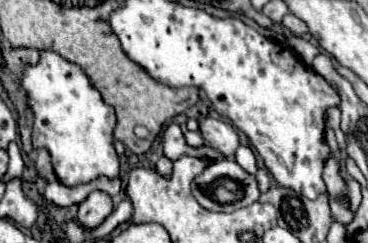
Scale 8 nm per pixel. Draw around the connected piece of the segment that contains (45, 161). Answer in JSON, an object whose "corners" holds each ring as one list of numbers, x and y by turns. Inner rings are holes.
{"corners":[[39,149,37,151,37,161,35,161,35,167,39,171,41,177,45,177,47,181,55,181,55,173,53,173,53,165,51,165,51,157,49,157,49,151,47,149]]}

